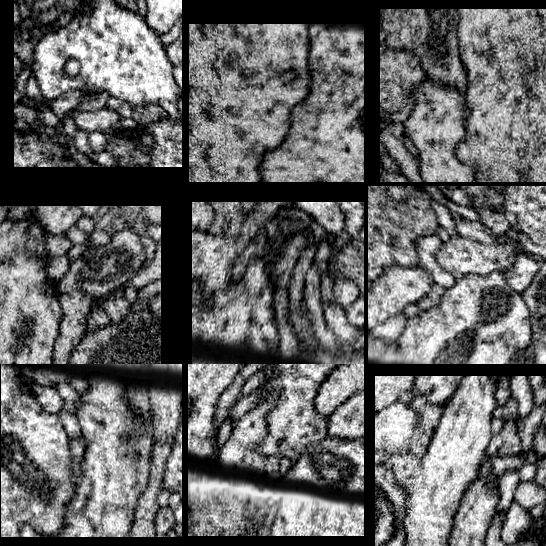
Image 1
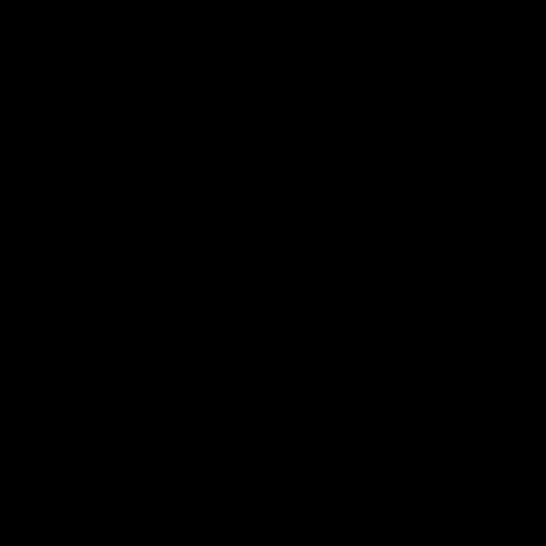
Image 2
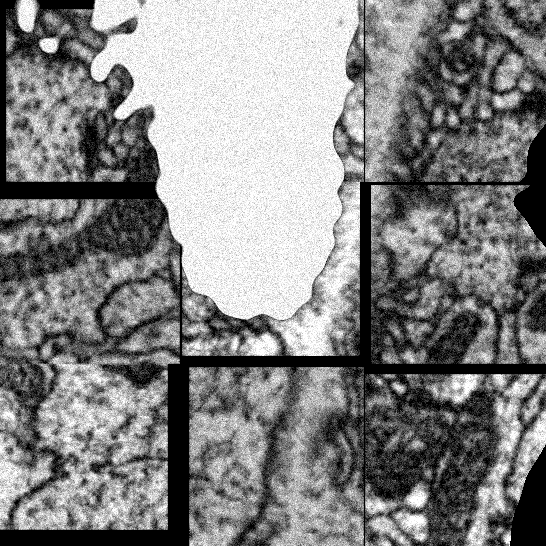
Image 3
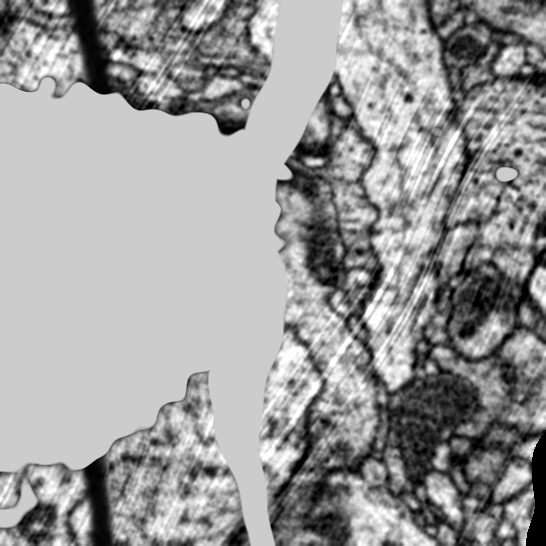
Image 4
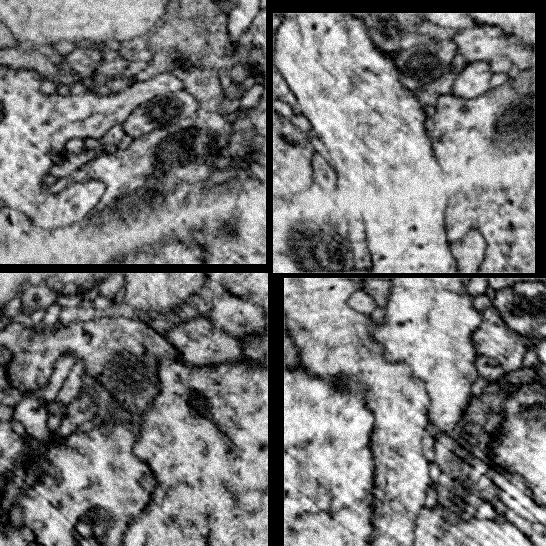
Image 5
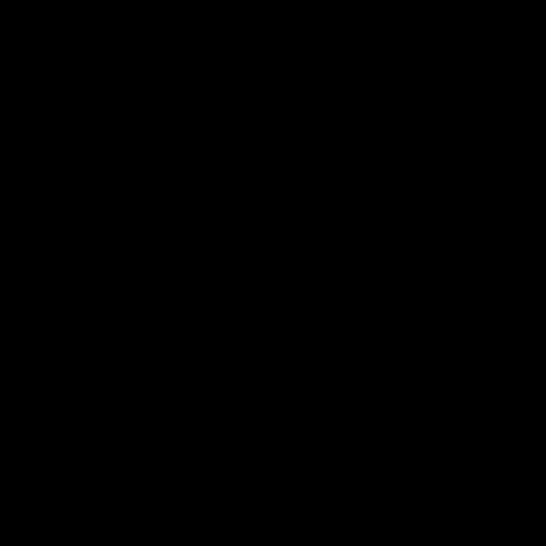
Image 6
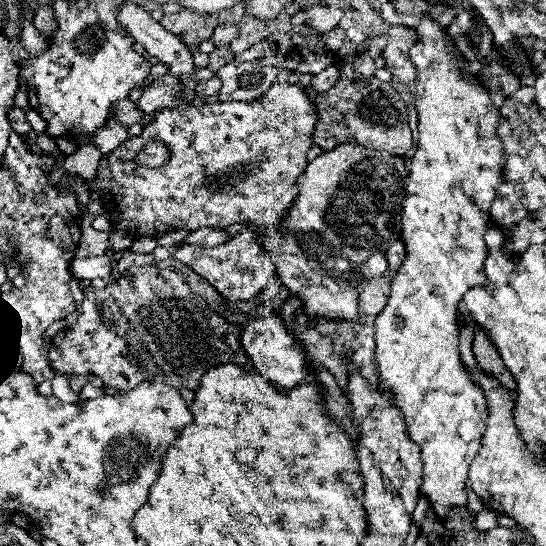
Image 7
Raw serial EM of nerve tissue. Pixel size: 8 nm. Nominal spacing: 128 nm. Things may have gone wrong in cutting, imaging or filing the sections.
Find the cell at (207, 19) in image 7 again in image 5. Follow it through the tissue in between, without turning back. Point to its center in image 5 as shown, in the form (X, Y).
(85, 60)

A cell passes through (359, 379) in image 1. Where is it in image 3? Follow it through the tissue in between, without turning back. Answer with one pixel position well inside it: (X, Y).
(141, 303)

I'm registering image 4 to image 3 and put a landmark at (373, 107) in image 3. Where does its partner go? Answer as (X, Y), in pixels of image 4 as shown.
(373, 79)

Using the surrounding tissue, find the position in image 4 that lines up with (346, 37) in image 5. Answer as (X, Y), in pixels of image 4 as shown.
(404, 18)

